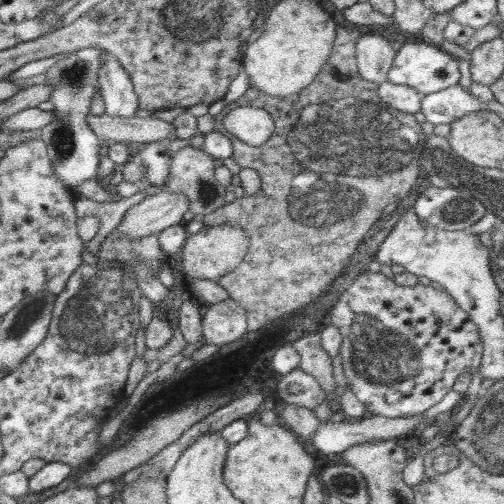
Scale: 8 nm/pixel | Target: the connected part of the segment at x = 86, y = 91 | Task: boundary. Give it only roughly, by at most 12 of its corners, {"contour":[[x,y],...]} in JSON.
{"contour":[[98,46],[45,72],[54,120],[38,130],[64,187],[95,178],[106,143],[86,121]]}

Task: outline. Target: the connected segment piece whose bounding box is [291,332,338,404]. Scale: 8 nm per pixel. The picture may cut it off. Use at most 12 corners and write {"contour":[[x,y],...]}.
{"contour":[[320,333],[291,345],[300,355],[298,368],[311,374],[336,400],[333,360]]}

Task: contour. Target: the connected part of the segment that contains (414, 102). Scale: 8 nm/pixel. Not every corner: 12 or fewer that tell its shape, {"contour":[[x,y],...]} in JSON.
{"contour":[[386,80],[378,96],[401,113],[421,110],[423,94]]}

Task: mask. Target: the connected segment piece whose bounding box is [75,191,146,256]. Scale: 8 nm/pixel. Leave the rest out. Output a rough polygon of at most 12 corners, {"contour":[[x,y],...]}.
{"contour":[[138,191],[118,202],[75,202],[77,217],[95,217],[98,233],[88,250],[98,255],[100,244],[114,233],[132,205],[145,200]]}

